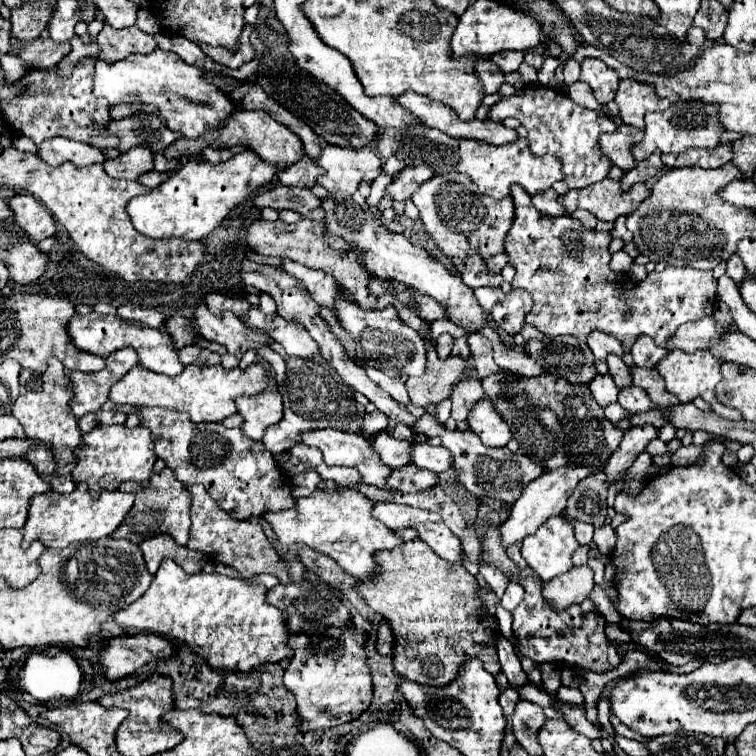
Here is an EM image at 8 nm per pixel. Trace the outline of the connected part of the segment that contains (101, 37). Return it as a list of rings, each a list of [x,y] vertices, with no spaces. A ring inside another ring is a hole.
[[[109,23],[97,35],[97,45],[101,47],[101,57],[107,61],[119,61],[129,53],[151,53],[157,45],[153,35],[143,33],[139,27],[113,29]]]

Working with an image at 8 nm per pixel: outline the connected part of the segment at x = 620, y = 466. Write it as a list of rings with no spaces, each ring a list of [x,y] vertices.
[[[643,425],[643,427],[631,427],[619,447],[613,451],[613,455],[607,459],[603,465],[603,473],[607,475],[607,483],[611,485],[635,459],[639,453],[645,451],[647,443],[657,437],[657,429],[653,425]]]

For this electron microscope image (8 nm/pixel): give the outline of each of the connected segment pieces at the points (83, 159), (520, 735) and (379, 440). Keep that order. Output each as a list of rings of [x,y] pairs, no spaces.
[[[53,137],[49,141],[43,141],[41,145],[37,145],[37,155],[55,167],[65,161],[71,161],[77,167],[105,161],[105,155],[99,149],[67,137]]]
[[[519,699],[511,715],[511,727],[517,743],[531,755],[541,755],[541,745],[537,741],[537,731],[545,723],[543,709],[531,701]]]
[[[379,431],[369,439],[369,443],[373,445],[373,451],[381,457],[381,461],[385,461],[385,465],[403,467],[409,463],[409,445],[411,443],[407,443],[407,441],[395,439],[387,431]]]

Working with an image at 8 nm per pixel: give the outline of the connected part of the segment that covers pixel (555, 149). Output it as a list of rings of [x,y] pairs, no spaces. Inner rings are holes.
[[[525,85],[523,93],[501,97],[499,103],[491,105],[489,119],[503,121],[505,117],[515,117],[521,121],[527,129],[529,149],[535,155],[549,153],[561,161],[569,189],[583,189],[607,177],[611,163],[599,149],[599,135],[605,131],[615,131],[615,123],[605,113],[581,107],[557,89],[545,85]]]

